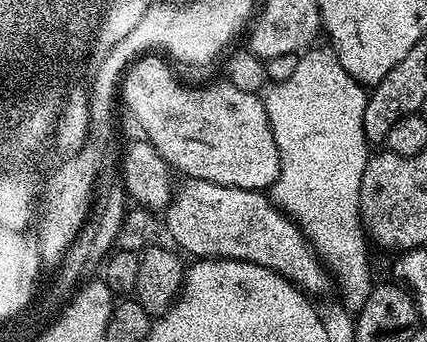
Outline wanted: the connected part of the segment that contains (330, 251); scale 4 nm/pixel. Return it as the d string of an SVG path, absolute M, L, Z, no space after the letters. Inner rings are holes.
M319 46L304 50L299 55L297 69L293 69L290 77L285 77L285 81L280 83L272 82L267 95L262 96L279 150L279 176L269 188L269 198L303 230L303 236L311 242L315 254L337 280L337 287L339 283L343 290L344 305L351 313L357 313L365 305L373 286L371 259L367 256L369 239L359 214L361 177L369 158L369 144L363 124L369 91L347 72L330 46Z

